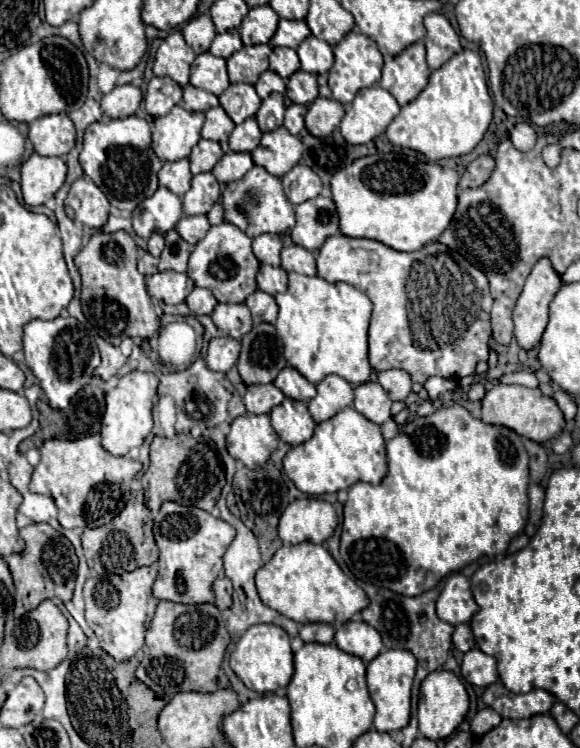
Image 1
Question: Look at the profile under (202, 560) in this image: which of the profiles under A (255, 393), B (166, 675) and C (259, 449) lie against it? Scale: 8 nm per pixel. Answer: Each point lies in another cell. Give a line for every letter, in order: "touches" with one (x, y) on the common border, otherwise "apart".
A: apart
B: touches (186, 603)
C: apart

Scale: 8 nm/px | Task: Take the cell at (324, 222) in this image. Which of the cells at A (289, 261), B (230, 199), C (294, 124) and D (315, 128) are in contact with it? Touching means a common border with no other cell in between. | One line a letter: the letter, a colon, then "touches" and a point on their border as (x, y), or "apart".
A: touches (304, 247)
B: touches (294, 218)
C: apart
D: apart

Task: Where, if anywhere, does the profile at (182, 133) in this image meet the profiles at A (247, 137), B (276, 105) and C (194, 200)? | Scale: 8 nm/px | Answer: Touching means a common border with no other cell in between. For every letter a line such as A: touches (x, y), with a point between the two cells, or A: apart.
A: apart
B: apart
C: apart

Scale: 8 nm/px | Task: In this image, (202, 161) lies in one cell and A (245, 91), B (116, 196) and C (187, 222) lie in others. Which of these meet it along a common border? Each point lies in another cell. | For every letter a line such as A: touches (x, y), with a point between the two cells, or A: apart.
A: apart
B: apart
C: apart

